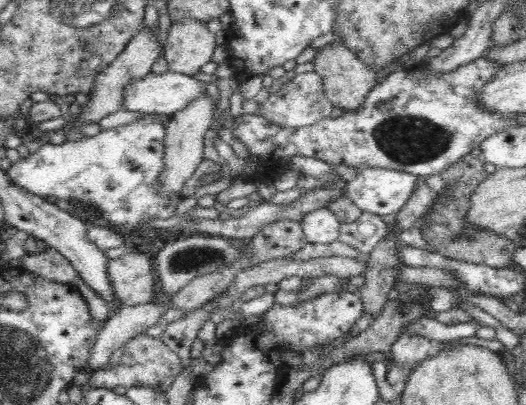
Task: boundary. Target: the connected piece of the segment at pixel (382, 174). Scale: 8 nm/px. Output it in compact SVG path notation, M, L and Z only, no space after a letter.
M362 168L354 180L344 184L346 196L363 212L397 214L416 191L419 175L386 168Z

